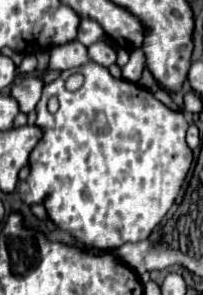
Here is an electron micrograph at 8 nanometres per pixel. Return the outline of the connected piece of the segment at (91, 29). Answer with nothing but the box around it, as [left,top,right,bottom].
[78,18,106,46]

